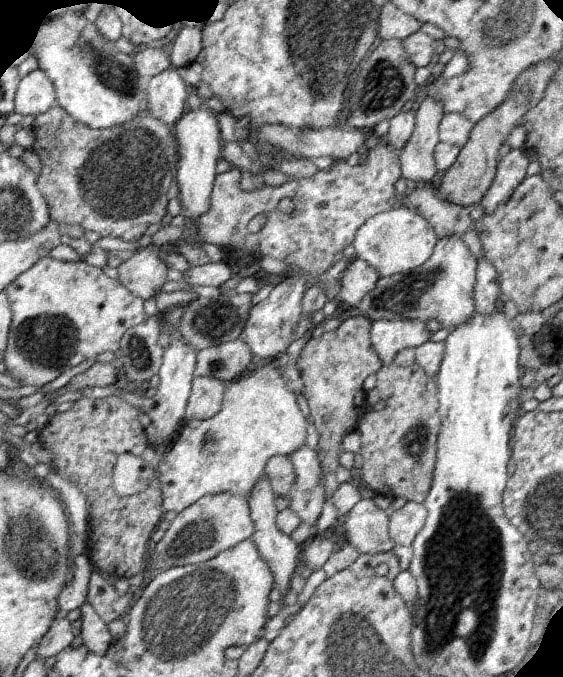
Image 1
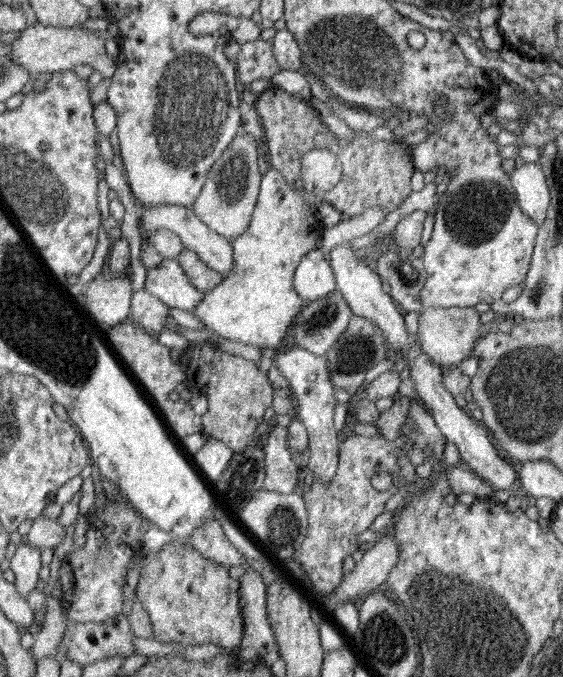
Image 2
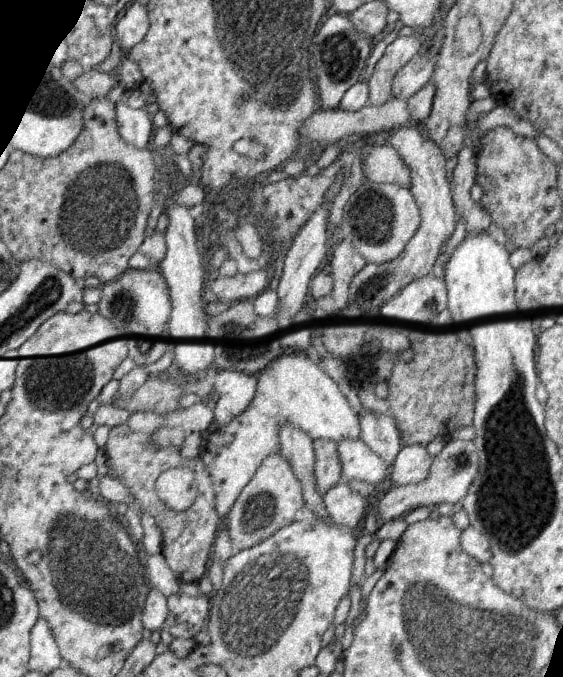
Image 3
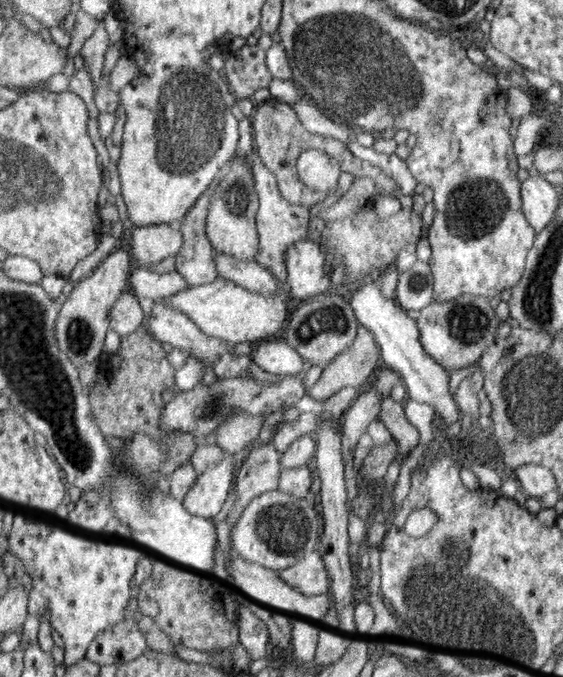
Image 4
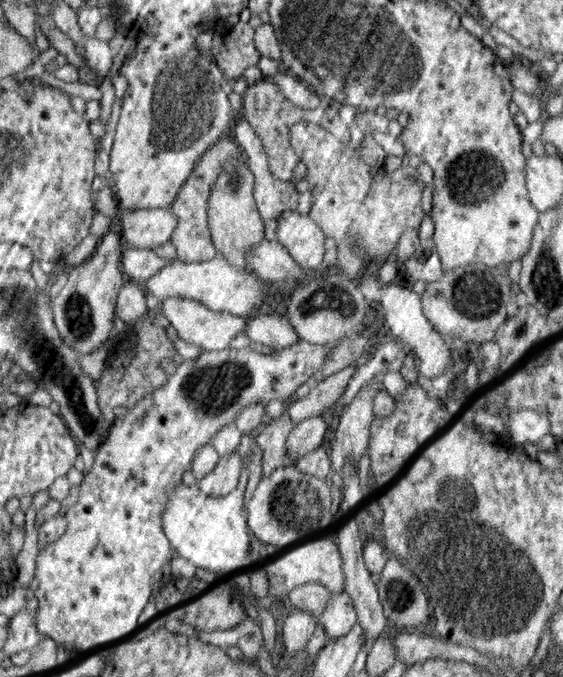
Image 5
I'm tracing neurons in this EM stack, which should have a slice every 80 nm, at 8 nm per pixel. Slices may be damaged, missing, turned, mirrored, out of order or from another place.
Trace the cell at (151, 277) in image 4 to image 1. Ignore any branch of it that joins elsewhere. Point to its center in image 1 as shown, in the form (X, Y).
(308, 501)

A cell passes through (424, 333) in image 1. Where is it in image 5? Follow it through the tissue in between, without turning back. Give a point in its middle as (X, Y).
(225, 480)

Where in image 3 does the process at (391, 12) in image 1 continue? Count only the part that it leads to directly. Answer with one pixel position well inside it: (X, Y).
(346, 0)

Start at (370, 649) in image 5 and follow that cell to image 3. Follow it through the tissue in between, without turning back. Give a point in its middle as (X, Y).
(368, 19)

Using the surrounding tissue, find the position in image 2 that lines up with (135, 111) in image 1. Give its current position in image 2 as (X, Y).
(559, 446)

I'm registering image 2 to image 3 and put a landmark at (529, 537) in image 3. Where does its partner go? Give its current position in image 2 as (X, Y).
(6, 283)

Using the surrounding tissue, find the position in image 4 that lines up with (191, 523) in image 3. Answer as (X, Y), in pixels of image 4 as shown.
(288, 149)

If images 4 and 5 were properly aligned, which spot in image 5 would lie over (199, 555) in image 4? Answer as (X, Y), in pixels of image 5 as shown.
(218, 532)

